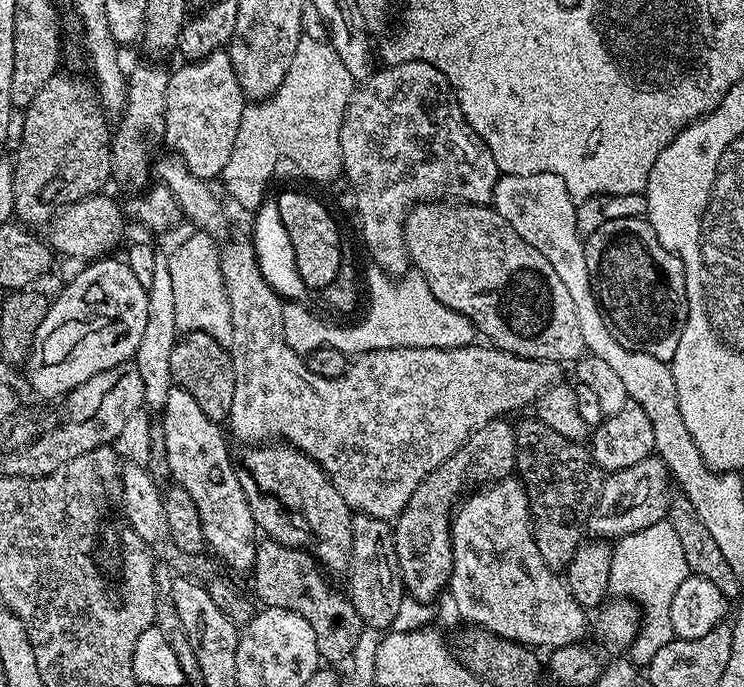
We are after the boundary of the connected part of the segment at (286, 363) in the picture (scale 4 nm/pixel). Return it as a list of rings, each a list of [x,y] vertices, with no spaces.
[[[244,236],[236,242],[227,241],[221,245],[219,251],[219,269],[222,270],[226,298],[230,302],[230,318],[232,319],[232,365],[234,366],[234,406],[230,406],[230,414],[227,423],[232,424],[232,432],[245,445],[251,446],[257,442],[283,441],[299,448],[314,461],[334,482],[334,486],[342,494],[346,506],[353,513],[361,516],[373,516],[389,522],[395,521],[400,512],[407,506],[410,496],[418,489],[419,483],[436,467],[441,466],[446,458],[463,446],[467,439],[479,427],[486,426],[492,420],[507,417],[507,412],[516,412],[519,408],[535,405],[536,399],[550,386],[561,383],[561,365],[555,360],[531,360],[515,356],[495,346],[485,346],[480,342],[473,342],[464,348],[456,349],[382,349],[373,352],[362,353],[348,365],[342,376],[319,376],[308,369],[305,357],[295,352],[286,344],[286,338],[282,332],[282,310],[285,301],[275,292],[263,277],[257,263],[254,245],[251,237]]]

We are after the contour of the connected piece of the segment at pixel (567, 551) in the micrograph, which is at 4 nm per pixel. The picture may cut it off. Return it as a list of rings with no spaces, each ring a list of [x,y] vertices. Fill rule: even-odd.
[[[529,418],[521,424],[517,423],[515,431],[515,471],[522,477],[522,483],[532,507],[532,532],[534,542],[538,546],[538,554],[542,554],[546,566],[550,566],[553,570],[567,569],[578,546],[585,539],[588,516],[598,502],[606,474],[593,462],[591,451],[581,441],[564,438],[562,434],[558,434],[558,430],[550,430],[546,422]]]

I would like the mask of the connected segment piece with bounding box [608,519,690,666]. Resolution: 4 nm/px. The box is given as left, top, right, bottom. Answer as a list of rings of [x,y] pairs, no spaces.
[[[667,519],[654,526],[646,526],[629,536],[615,541],[610,562],[609,593],[616,598],[627,598],[640,610],[640,629],[630,649],[630,659],[637,666],[647,666],[673,640],[670,626],[670,602],[678,594],[678,586],[690,575],[681,543]]]

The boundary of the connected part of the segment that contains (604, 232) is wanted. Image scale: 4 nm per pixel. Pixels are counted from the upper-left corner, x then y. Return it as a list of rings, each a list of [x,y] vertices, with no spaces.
[[[638,216],[602,222],[602,226],[598,226],[598,230],[584,240],[584,253],[596,301],[603,308],[609,325],[618,333],[620,341],[629,348],[637,348],[654,358],[671,362],[674,350],[678,350],[678,338],[688,313],[684,263],[676,257],[675,252],[658,242],[658,234],[654,234],[647,219]]]

